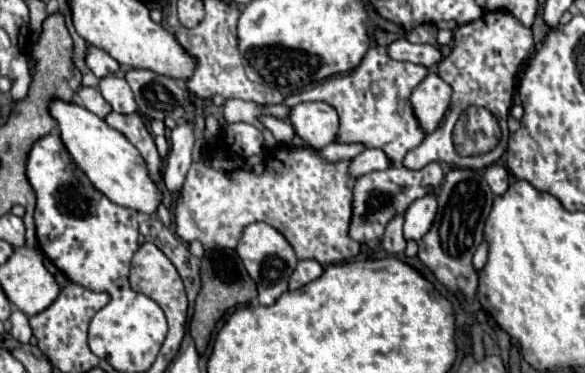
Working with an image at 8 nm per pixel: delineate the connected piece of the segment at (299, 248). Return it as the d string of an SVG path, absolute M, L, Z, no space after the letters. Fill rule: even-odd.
M284 143L276 145L272 153L266 153L262 175L246 169L234 169L228 175L224 171L212 169L206 163L192 163L182 187L182 197L174 209L176 233L188 243L200 239L204 249L212 249L212 247L234 249L248 223L264 221L274 229L278 229L288 239L298 259L316 259L324 267L332 263L350 261L360 253L362 245L352 241L348 235L348 223L352 217L352 189L356 183L356 179L348 175L348 163L350 159L330 163L318 151L298 149Z

